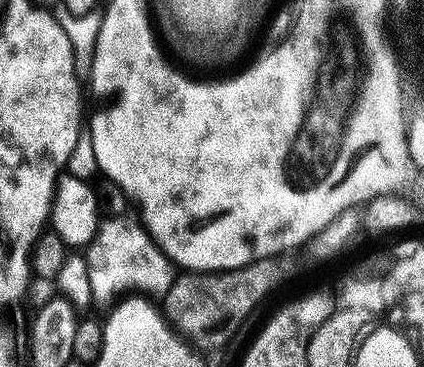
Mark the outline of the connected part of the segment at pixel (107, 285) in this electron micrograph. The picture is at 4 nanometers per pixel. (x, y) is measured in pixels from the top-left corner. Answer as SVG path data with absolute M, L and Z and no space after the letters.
M106 216L101 222L101 228L98 229L93 237L93 242L84 250L83 256L87 263L87 271L91 275L91 287L93 288L94 302L99 306L109 307L118 299L124 298L129 294L148 295L153 299L164 298L165 293L171 287L175 276L175 266L166 253L151 239L151 235L145 230L145 226L140 220L132 216L123 217Z

